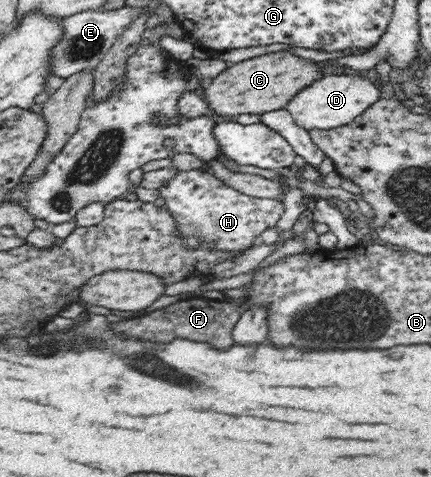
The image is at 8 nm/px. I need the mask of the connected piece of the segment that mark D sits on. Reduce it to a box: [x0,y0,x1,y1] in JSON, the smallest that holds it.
[285,75,382,130]

